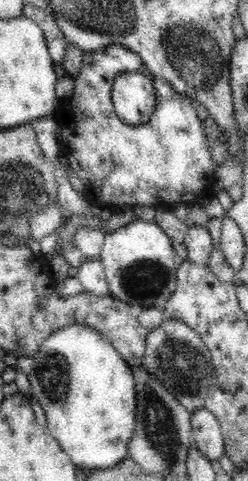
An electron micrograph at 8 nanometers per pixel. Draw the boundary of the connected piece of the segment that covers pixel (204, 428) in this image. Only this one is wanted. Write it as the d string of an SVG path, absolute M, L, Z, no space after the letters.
M204 407L191 415L194 446L211 461L220 460L226 453L219 419Z

